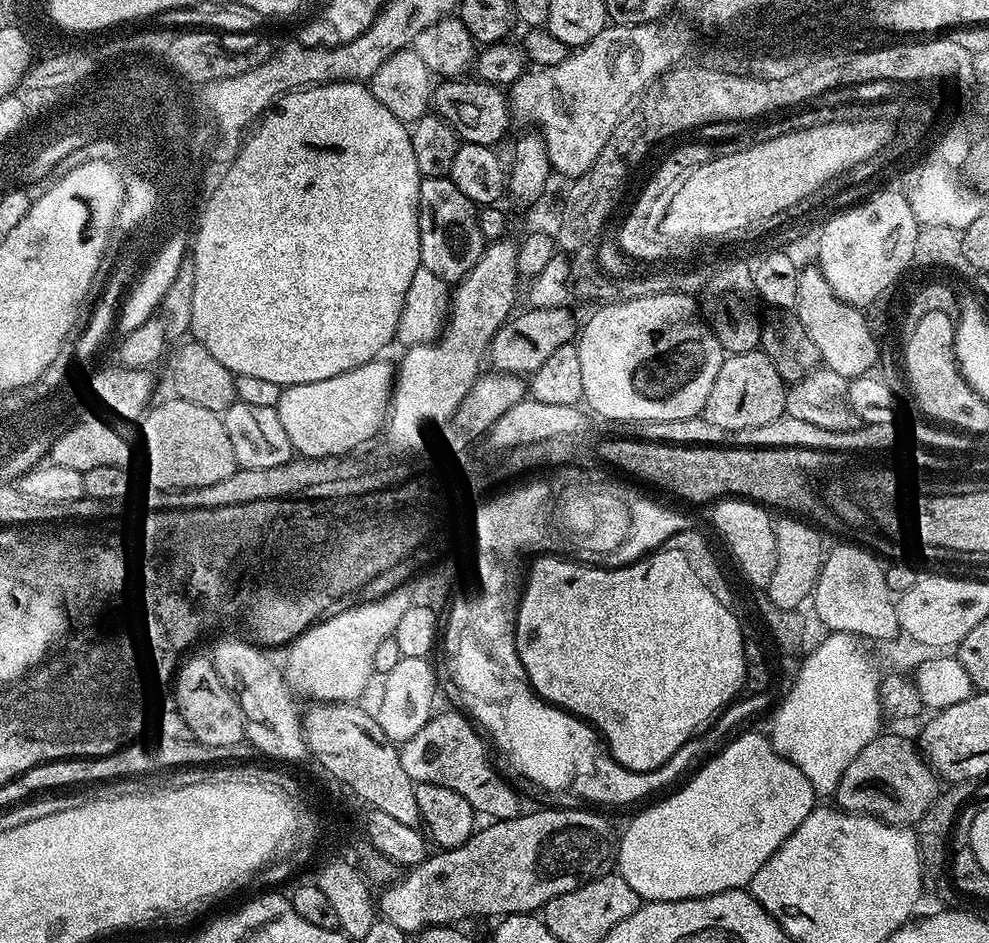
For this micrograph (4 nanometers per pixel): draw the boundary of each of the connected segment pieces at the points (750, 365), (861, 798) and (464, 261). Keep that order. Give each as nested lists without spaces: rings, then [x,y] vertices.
[[[763,350],[728,354],[718,370],[718,378],[714,378],[714,386],[710,390],[710,398],[706,398],[702,415],[705,420],[723,429],[725,433],[744,434],[785,415],[785,391],[785,380],[780,377],[774,362],[770,362]]]
[[[881,734],[873,738],[866,746],[862,746],[862,754],[858,754],[858,758],[854,758],[854,762],[850,762],[850,766],[846,766],[834,793],[834,799],[836,799],[834,804],[843,811],[874,816],[885,820],[888,824],[915,826],[922,818],[922,814],[926,814],[926,810],[930,810],[934,798],[941,791],[941,781],[929,768],[927,759],[913,741],[911,744],[904,736]]]
[[[448,176],[423,177],[418,194],[420,207],[420,262],[430,274],[438,274],[445,284],[452,286],[464,279],[476,265],[486,247],[485,236],[479,226],[478,208]]]

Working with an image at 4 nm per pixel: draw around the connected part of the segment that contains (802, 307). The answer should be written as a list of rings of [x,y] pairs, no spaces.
[[[811,267],[800,268],[795,316],[802,322],[806,334],[810,334],[810,342],[814,342],[823,367],[847,378],[869,375],[875,369],[872,367],[880,356],[880,348],[865,313],[853,304],[842,302],[842,298],[830,290],[830,282],[826,282],[819,267]]]

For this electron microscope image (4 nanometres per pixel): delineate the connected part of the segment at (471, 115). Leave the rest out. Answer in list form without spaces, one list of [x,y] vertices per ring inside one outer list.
[[[444,78],[433,87],[430,108],[435,115],[442,117],[461,141],[466,144],[499,145],[508,130],[510,109],[503,87],[485,84],[477,78]]]

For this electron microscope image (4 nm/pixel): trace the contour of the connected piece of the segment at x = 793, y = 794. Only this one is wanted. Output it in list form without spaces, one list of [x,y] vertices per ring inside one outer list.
[[[748,732],[739,736],[729,739],[685,788],[678,789],[669,800],[660,800],[645,812],[638,813],[625,826],[624,833],[621,836],[619,833],[614,864],[618,875],[630,882],[630,890],[634,890],[641,901],[689,900],[735,888],[747,889],[754,874],[762,870],[778,846],[782,846],[782,842],[786,842],[786,838],[790,838],[790,834],[794,834],[794,830],[798,830],[800,823],[817,807],[818,794],[810,786],[810,778],[806,778],[794,762],[779,756],[767,735]]]

